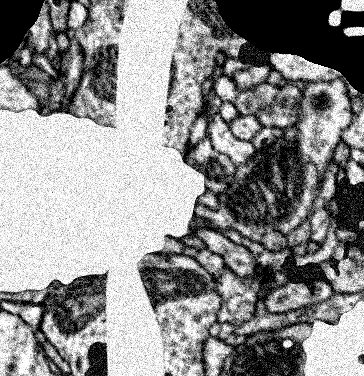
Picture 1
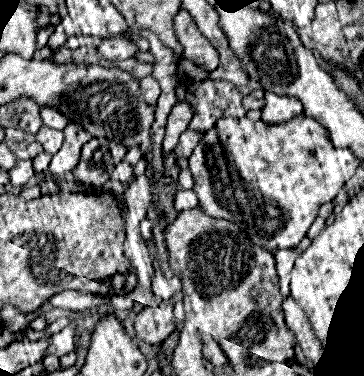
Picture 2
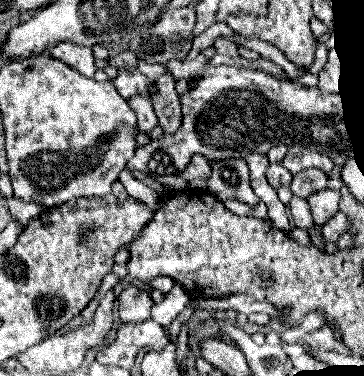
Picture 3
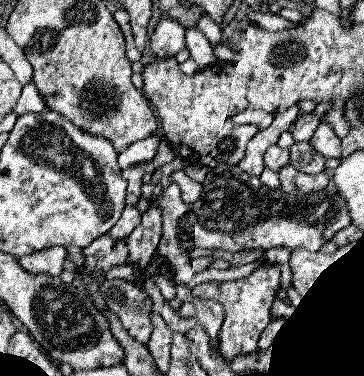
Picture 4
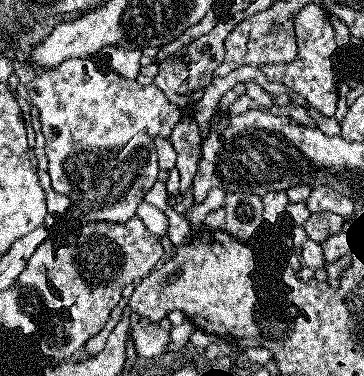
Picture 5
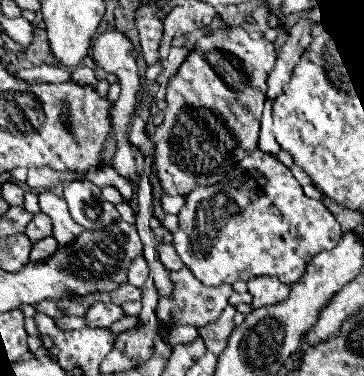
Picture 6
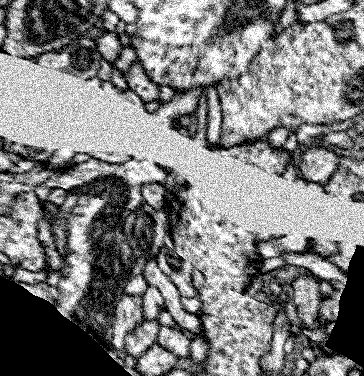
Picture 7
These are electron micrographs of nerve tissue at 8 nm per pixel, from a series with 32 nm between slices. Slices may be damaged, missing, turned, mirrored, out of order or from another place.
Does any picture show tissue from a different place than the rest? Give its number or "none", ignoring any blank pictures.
none

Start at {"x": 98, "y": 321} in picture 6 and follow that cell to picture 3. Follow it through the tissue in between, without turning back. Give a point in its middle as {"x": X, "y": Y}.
{"x": 224, "y": 46}

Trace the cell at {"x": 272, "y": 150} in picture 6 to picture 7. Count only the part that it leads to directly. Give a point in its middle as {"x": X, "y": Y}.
{"x": 289, "y": 15}

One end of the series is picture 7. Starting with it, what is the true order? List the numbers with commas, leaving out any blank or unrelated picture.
7, 3, 4, 5, 1, 2, 6

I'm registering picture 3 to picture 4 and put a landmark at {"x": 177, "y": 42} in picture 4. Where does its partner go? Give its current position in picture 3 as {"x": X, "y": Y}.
{"x": 148, "y": 303}

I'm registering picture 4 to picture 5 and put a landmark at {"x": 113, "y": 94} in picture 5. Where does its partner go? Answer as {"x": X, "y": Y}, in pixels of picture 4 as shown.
{"x": 46, "y": 225}

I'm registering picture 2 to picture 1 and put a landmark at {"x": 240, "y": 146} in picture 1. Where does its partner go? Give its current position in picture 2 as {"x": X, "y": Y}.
{"x": 68, "y": 140}

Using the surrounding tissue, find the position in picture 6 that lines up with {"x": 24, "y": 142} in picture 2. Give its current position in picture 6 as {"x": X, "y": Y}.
{"x": 13, "y": 223}

